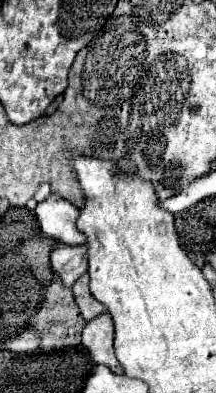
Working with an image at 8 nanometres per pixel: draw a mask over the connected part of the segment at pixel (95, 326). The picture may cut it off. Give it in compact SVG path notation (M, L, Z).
M108 313L94 317L82 329L82 345L90 351L92 359L96 363L108 365L114 373L122 373L122 365L114 355L112 339L114 339L114 325Z

